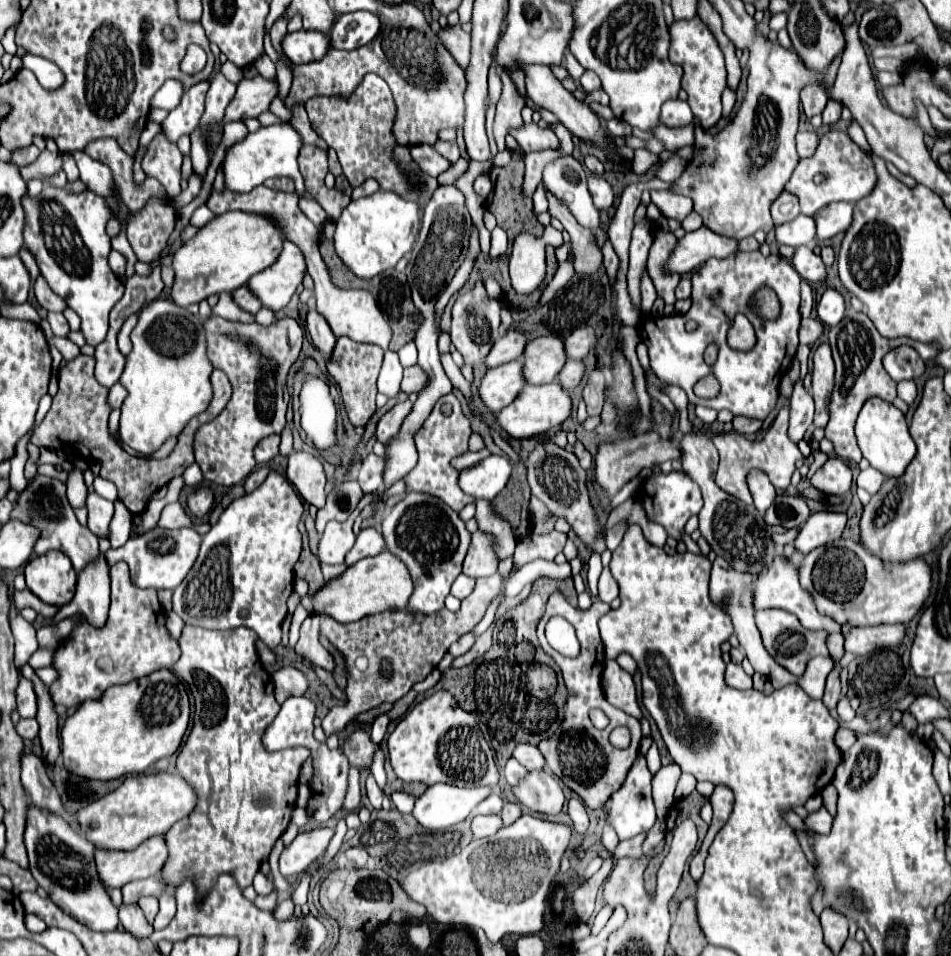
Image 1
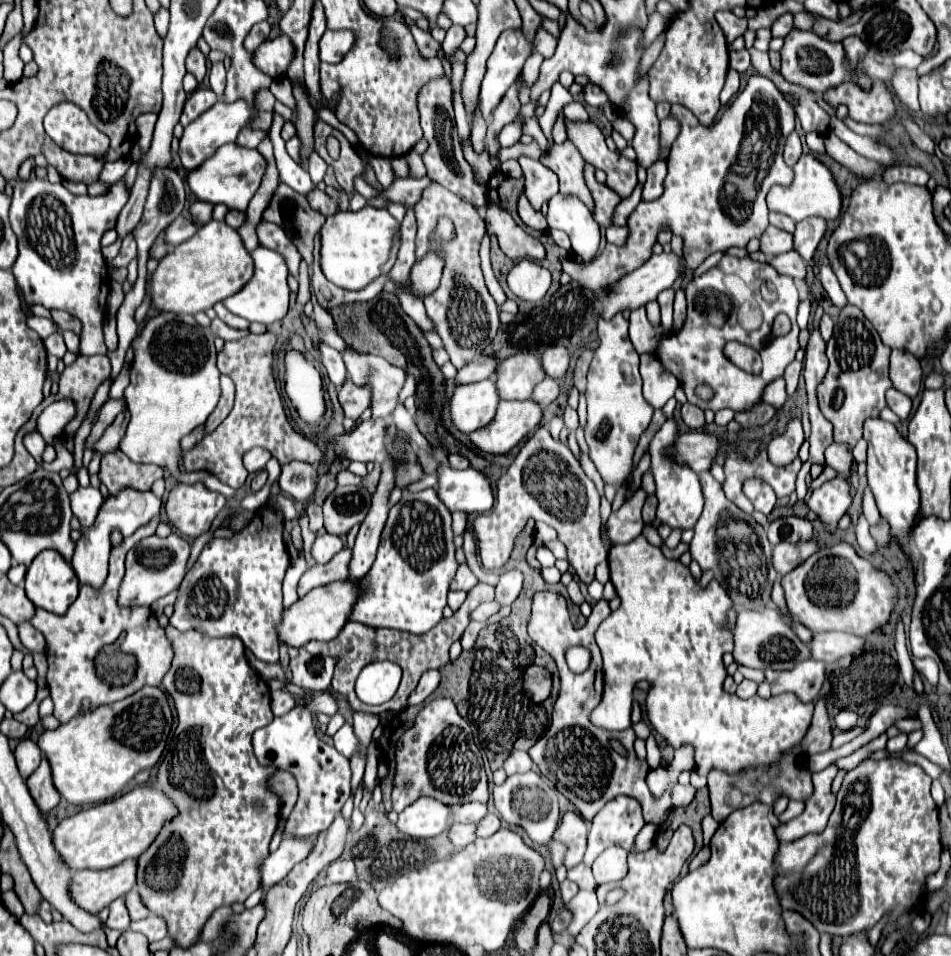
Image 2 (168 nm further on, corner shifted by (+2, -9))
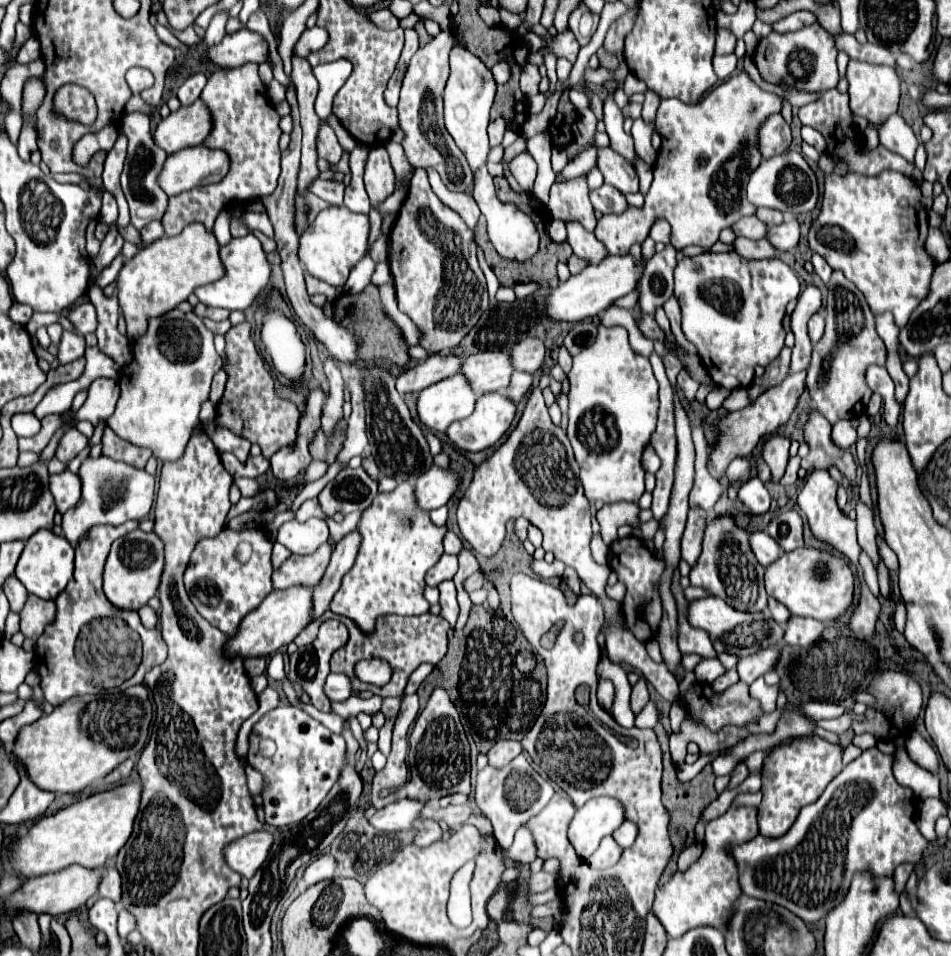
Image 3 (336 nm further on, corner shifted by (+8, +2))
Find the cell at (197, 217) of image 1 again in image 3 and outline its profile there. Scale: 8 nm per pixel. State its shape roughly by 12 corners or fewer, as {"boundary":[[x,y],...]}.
{"boundary":[[152,222],[140,230],[144,246],[164,236],[162,224]]}

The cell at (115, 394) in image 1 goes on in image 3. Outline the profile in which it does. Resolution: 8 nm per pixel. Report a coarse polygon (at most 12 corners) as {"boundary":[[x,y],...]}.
{"boundary":[[76,428],[66,430],[54,456],[66,466],[86,446]]}

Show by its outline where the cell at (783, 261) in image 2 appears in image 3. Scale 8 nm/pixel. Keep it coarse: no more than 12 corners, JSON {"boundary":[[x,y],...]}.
{"boundary":[[736,238],[738,256],[760,260],[772,258],[774,246],[762,240]]}

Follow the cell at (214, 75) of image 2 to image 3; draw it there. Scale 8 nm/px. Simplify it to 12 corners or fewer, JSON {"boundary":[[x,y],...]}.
{"boundary":[[218,10],[206,30],[204,42],[218,44],[226,36],[228,12]]}

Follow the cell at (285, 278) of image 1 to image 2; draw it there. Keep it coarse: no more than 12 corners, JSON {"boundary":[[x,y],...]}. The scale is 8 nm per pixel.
{"boundary":[[252,251],[254,277],[224,305],[270,325],[288,311],[288,265]]}

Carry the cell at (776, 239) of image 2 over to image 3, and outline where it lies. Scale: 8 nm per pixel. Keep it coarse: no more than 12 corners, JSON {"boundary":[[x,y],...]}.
{"boundary":[[754,216],[732,226],[736,236],[758,240],[766,236],[766,224]]}

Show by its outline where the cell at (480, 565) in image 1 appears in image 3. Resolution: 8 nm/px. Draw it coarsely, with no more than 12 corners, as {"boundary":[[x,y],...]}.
{"boundary":[[444,554],[426,572],[426,584],[438,586],[454,578],[458,558]]}

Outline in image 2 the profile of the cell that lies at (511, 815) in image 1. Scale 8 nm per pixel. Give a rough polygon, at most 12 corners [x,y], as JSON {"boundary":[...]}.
{"boundary":[[496,813],[488,815],[478,825],[478,837],[488,837],[502,827]]}

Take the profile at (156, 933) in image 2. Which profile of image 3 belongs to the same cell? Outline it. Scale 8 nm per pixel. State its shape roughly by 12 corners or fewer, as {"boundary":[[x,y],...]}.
{"boundary":[[126,910],[118,916],[118,934],[124,938],[136,928],[134,916]]}

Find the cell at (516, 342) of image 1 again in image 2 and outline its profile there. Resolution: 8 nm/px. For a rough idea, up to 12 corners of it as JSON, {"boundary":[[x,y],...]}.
{"boundary":[[480,355],[458,371],[456,383],[484,381],[494,375],[496,357]]}

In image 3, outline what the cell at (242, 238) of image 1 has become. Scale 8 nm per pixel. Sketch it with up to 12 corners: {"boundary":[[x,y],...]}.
{"boundary":[[198,222],[124,262],[116,298],[128,340],[222,276]]}

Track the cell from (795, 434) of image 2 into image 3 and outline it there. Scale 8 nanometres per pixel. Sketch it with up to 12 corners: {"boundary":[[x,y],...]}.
{"boundary":[[772,436],[764,444],[764,462],[772,484],[778,484],[786,464],[790,440]]}

